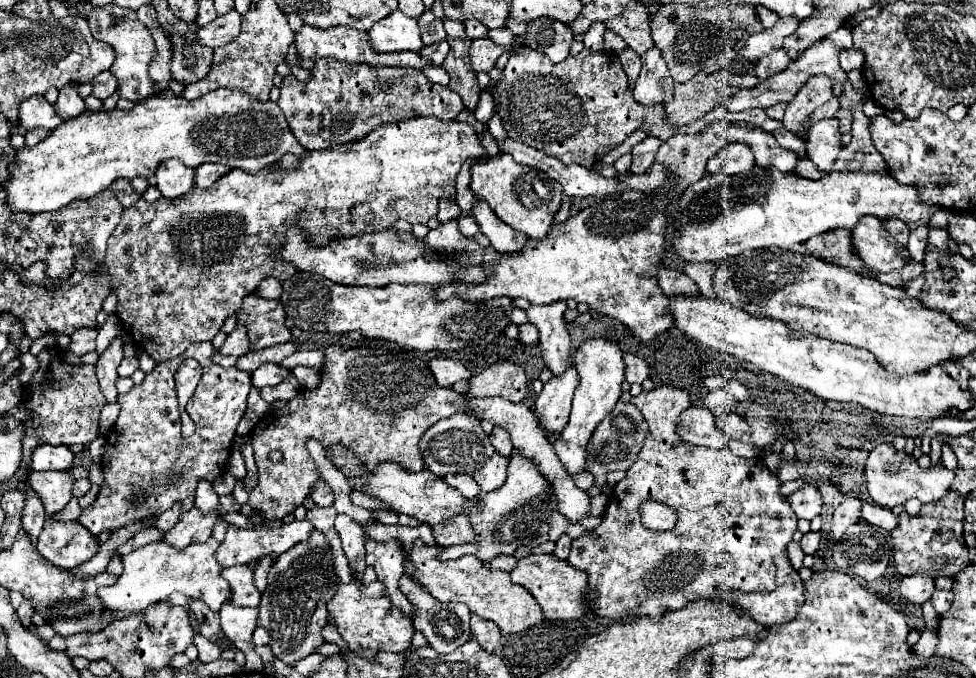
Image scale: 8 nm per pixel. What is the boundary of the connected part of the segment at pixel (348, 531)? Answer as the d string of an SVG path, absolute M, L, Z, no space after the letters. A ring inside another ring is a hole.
M337 515L335 529L343 541L343 551L349 559L349 567L357 571L355 579L361 581L361 571L365 571L365 539L361 525L347 515Z

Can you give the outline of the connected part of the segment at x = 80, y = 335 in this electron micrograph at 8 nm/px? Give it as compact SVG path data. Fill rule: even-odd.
M81 327L71 335L71 343L67 347L59 347L59 345L51 345L45 347L39 355L39 369L33 375L33 379L29 383L23 385L25 389L25 407L29 409L29 419L21 421L25 427L23 433L23 465L25 471L31 471L31 455L35 451L35 447L43 445L43 443L63 443L63 445L87 445L91 443L97 435L99 435L99 413L103 409L105 395L99 389L97 377L95 377L95 365L71 365L65 363L65 357L69 353L73 355L85 355L89 351L95 349L95 337L97 337L97 329L89 329L89 327Z

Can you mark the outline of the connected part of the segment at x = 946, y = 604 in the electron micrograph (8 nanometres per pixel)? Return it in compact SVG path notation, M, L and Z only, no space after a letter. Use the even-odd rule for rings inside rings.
M935 591L933 597L931 597L931 603L933 603L937 615L941 615L941 613L945 613L951 607L953 593L951 591Z

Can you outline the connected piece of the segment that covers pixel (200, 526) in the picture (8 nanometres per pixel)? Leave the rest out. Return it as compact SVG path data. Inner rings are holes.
M199 509L181 515L181 519L163 535L163 541L173 545L175 549L185 549L191 543L205 543L211 537L213 523L217 521L217 513L201 515Z

